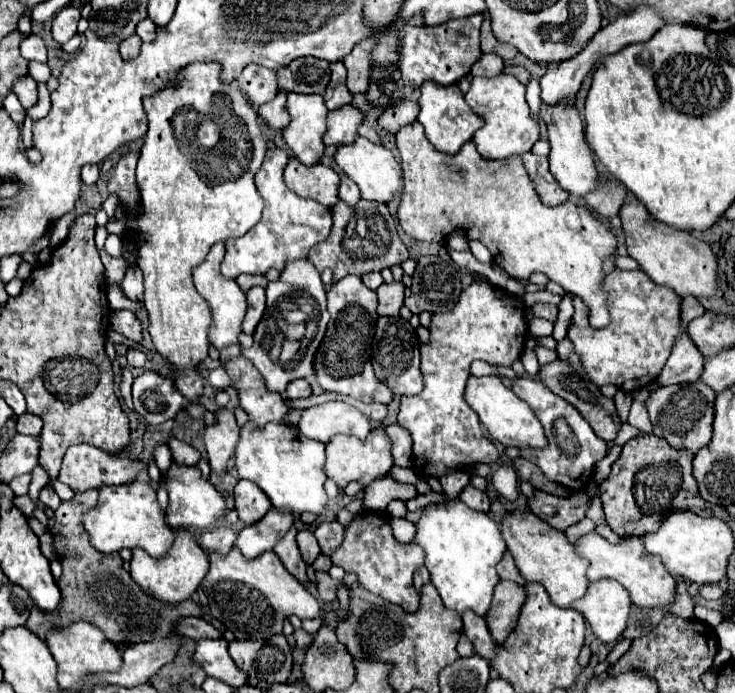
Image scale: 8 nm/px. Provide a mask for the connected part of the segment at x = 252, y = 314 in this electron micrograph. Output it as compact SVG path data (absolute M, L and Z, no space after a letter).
M253 287L247 291L247 315L243 319L243 331L245 333L253 333L257 323L261 321L265 311L265 289L263 287Z

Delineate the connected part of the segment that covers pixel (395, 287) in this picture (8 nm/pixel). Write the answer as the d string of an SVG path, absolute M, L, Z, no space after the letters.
M389 283L389 285L381 285L377 289L377 295L379 295L379 307L377 307L377 313L379 315L385 315L385 317L397 317L399 315L399 309L403 305L403 283Z

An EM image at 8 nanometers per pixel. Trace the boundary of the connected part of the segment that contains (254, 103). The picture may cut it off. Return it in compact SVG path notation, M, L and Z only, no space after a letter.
M255 63L247 65L235 81L239 83L239 89L247 95L251 107L261 107L263 103L273 101L279 91L275 71L269 71Z

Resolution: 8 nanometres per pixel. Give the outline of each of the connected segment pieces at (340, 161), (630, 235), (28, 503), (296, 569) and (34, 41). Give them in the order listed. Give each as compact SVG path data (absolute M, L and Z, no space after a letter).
M357 135L357 141L353 141L353 145L337 145L337 151L333 157L335 157L335 163L341 167L341 171L359 185L363 199L387 203L391 197L401 193L401 187L403 187L401 165L393 157L393 153L383 145L375 145L369 139Z
M639 199L627 201L621 211L621 225L625 233L625 247L639 267L659 285L671 287L679 297L713 297L715 295L715 271L717 261L707 243L695 239L687 231L677 231L665 223L653 221Z
M29 495L15 497L13 503L15 503L15 506L18 507L26 517L30 517L35 510L35 504Z
M291 527L291 529L287 531L287 535L277 541L277 545L273 547L273 551L277 553L277 557L281 559L281 563L285 565L285 569L287 569L291 575L295 575L301 583L309 583L309 577L307 577L307 573L305 573L307 565L305 565L305 561L301 559L299 547L297 547L297 543L295 543L295 535L297 535L297 529Z
M31 33L20 44L20 53L28 61L38 61L46 63L48 60L47 49L43 39Z

